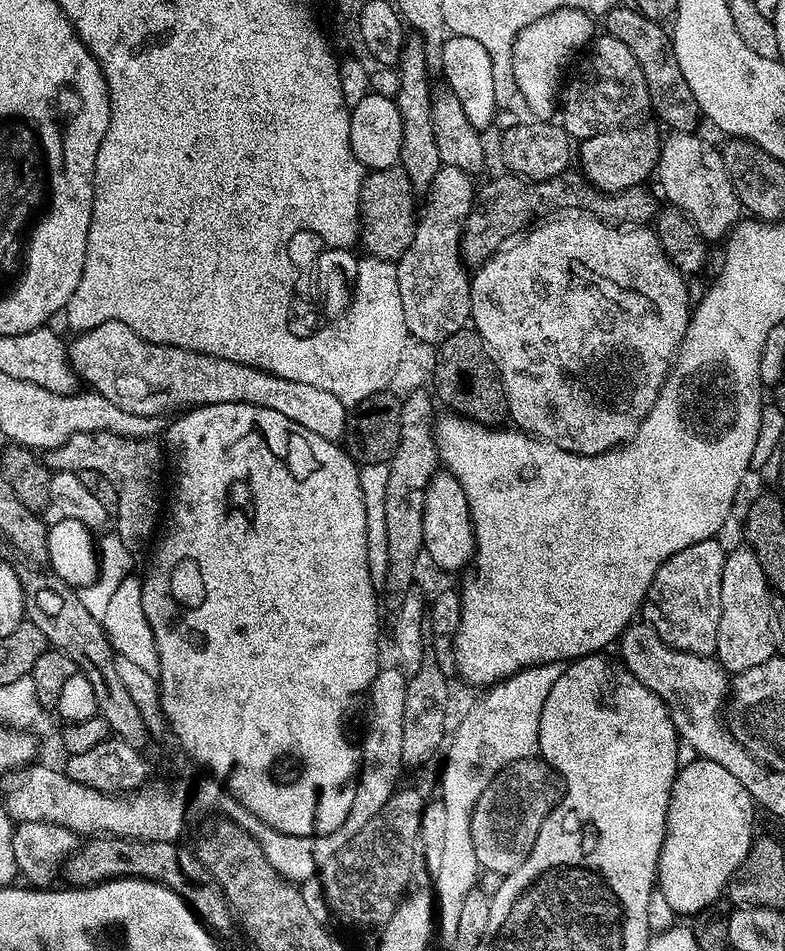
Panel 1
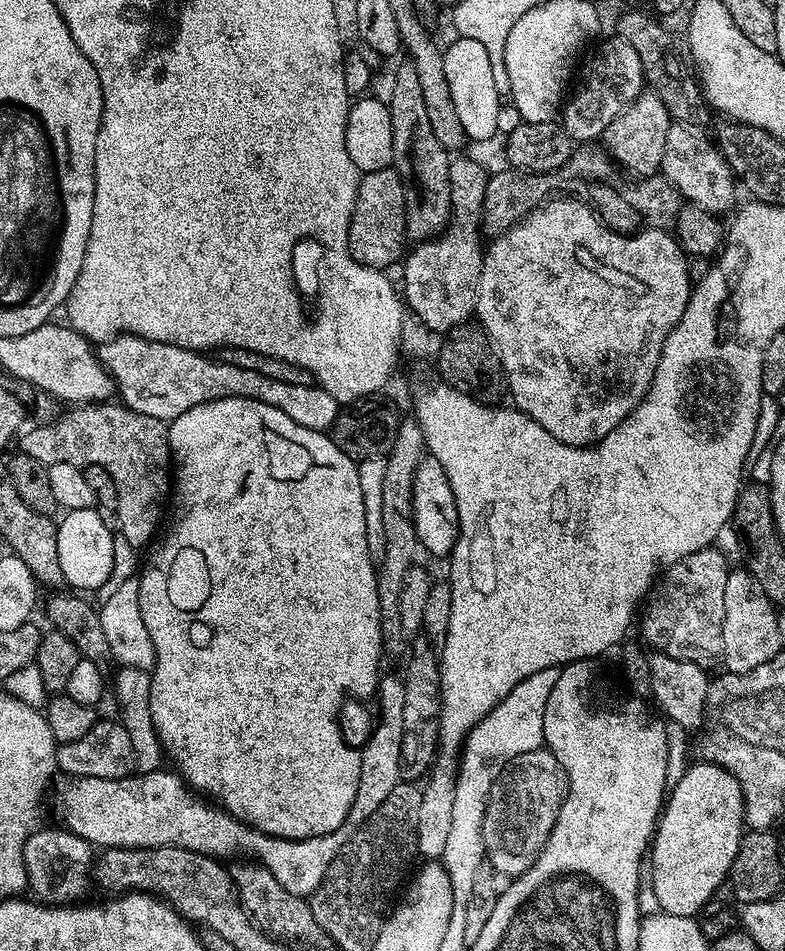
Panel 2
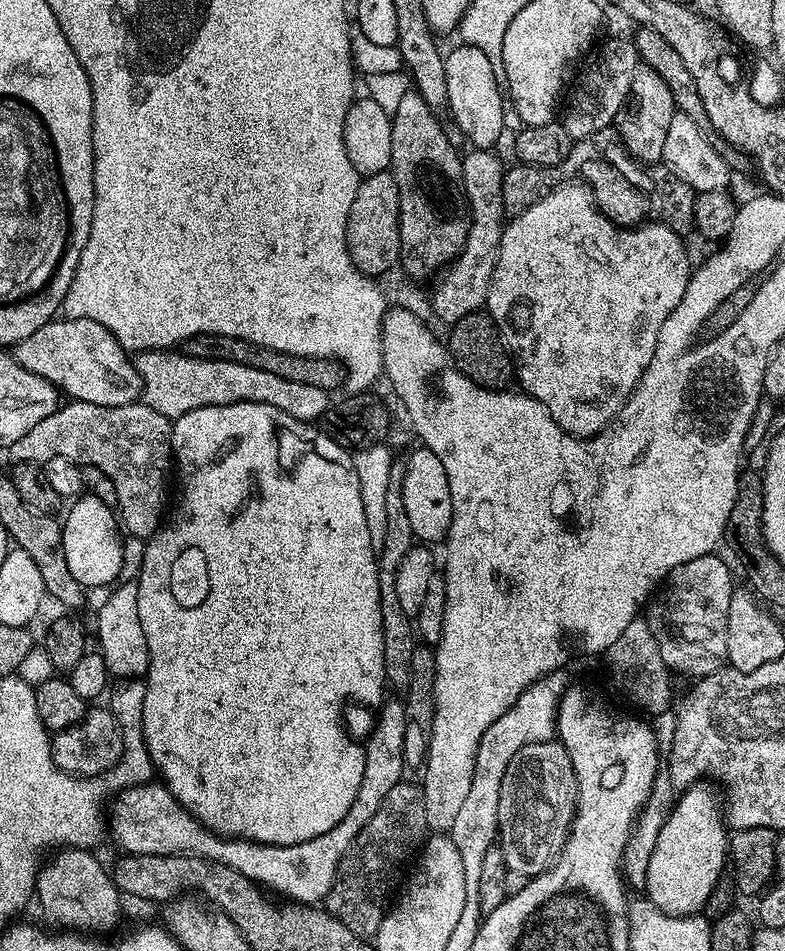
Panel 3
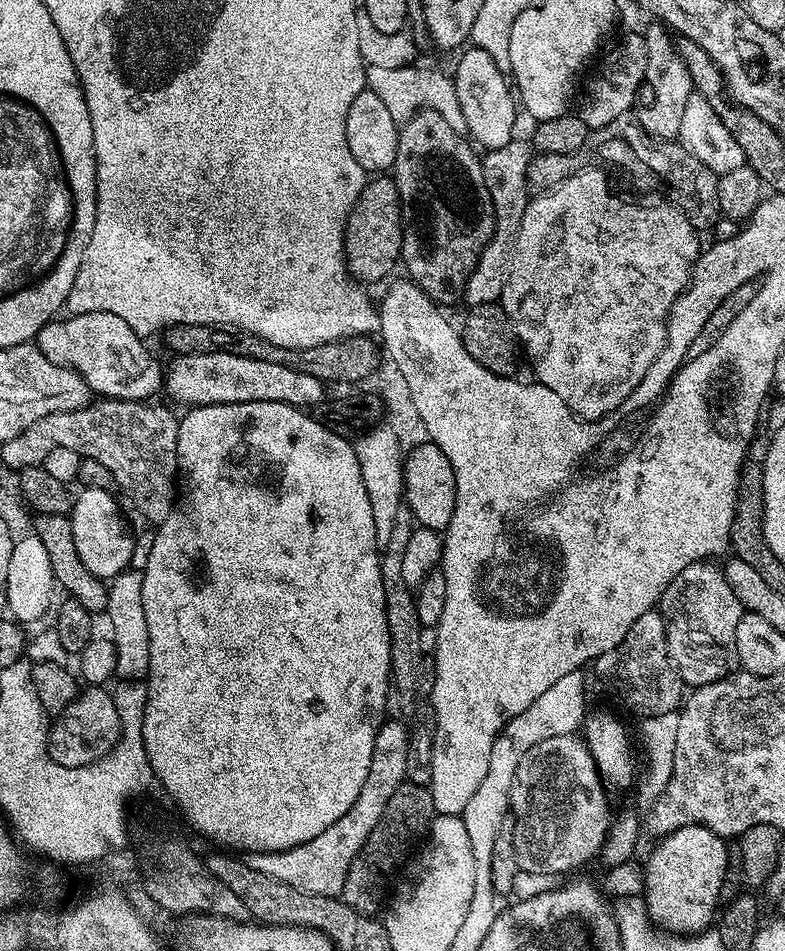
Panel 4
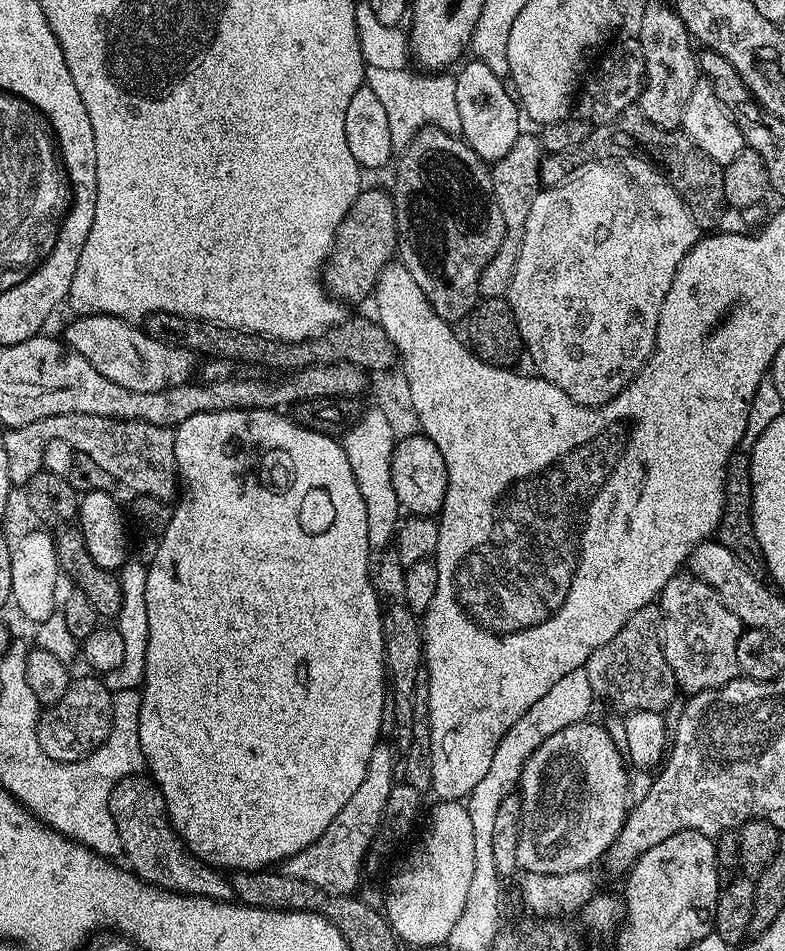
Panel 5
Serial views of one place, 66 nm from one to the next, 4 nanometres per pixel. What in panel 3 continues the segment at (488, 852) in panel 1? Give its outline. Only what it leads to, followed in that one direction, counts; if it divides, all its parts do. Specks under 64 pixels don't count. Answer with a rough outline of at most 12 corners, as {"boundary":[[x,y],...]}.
{"boundary":[[559,739],[522,746],[496,831],[509,873],[564,850],[580,787]]}

